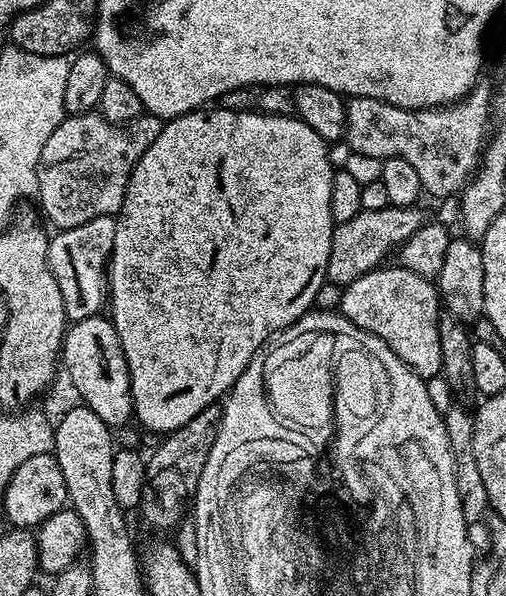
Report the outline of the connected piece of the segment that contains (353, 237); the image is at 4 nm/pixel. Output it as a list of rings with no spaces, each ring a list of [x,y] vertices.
[[[420,205],[361,209],[358,214],[351,216],[351,220],[336,223],[331,236],[331,256],[327,264],[328,281],[344,288],[359,280],[359,276],[378,269],[388,259],[385,257],[389,253],[390,257],[402,242],[406,242],[417,229],[425,225],[427,215],[421,209]]]

